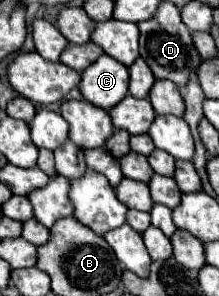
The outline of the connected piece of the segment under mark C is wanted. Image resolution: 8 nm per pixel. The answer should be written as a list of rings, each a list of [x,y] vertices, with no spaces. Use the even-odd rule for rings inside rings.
[[[101,55],[91,67],[81,73],[79,83],[85,101],[109,111],[127,95],[129,71],[123,63],[109,55]]]

